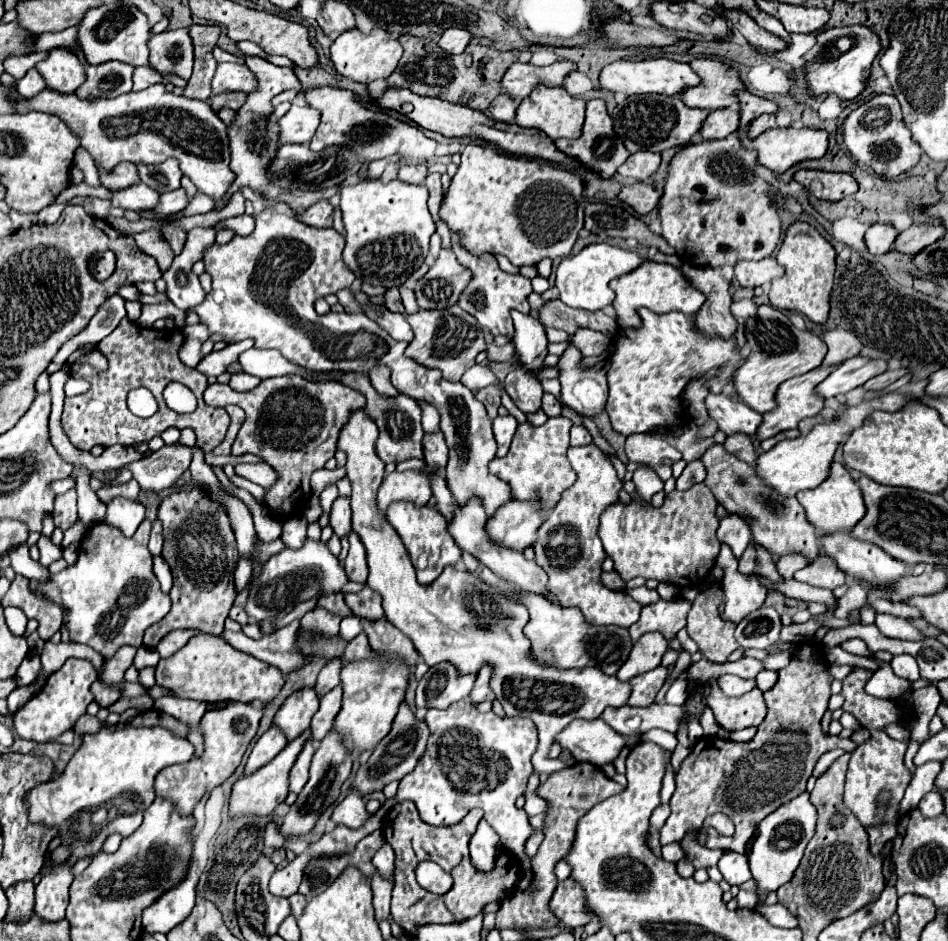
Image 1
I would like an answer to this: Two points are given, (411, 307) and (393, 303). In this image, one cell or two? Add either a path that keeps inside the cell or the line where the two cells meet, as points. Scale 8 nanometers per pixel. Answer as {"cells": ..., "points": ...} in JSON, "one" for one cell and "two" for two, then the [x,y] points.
{"cells":"two","points":[[399,288],[399,293],[405,308],[405,314]]}

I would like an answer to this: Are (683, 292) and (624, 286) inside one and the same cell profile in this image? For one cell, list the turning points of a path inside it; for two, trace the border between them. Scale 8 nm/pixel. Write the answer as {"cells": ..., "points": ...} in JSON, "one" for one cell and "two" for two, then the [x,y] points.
{"cells":"one","points":[[654,289]]}

